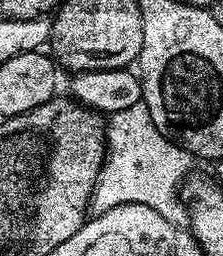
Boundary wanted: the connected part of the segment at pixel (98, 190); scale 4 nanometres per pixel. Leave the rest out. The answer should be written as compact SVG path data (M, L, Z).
M140 102L129 106L129 110L110 113L105 128L105 159L99 169L95 191L91 193L90 207L100 213L122 204L144 204L157 210L157 214L169 222L182 225L188 214L181 185L192 171L191 163L193 157L187 149L180 148L153 126L146 104Z

